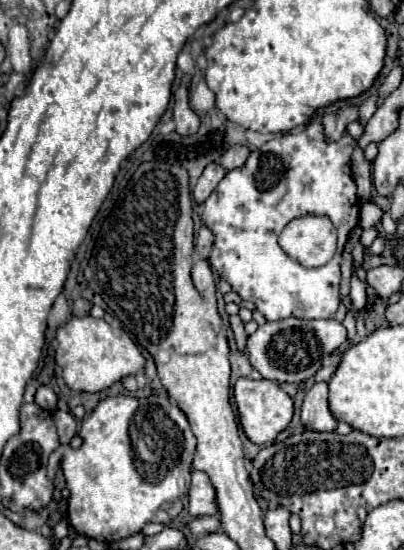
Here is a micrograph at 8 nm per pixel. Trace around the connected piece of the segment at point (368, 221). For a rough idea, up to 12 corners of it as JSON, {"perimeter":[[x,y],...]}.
{"perimeter":[[375,205],[361,207],[363,229],[371,229],[381,223],[383,211]]}

